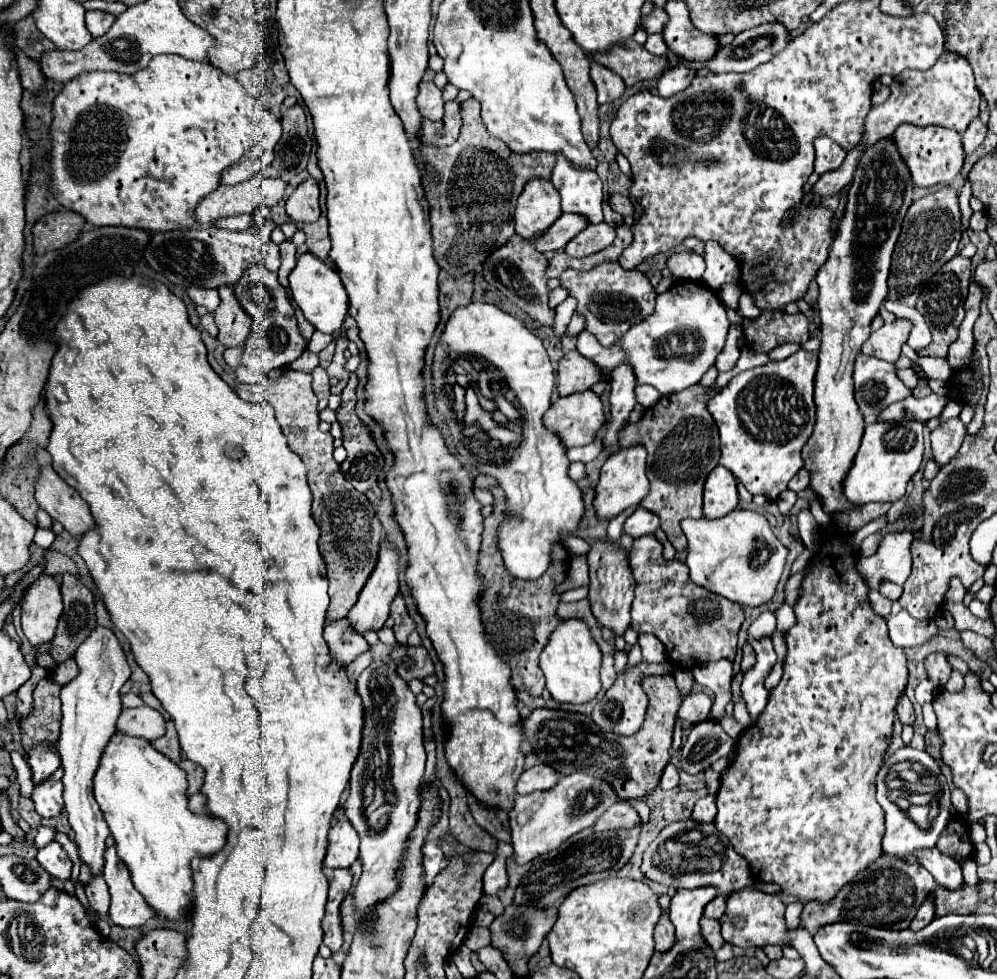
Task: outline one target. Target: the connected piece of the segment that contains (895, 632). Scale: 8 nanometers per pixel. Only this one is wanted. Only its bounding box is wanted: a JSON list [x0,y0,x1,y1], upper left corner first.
[887,611,939,647]

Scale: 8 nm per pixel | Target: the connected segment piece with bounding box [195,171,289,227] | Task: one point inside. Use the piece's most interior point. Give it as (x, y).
(258, 190)

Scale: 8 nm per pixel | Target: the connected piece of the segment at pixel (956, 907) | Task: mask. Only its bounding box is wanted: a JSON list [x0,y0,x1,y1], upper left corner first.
[801,855,979,933]

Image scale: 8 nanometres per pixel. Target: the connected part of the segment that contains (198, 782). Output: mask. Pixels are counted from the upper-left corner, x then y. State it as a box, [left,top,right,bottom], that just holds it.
[177,759,205,795]

